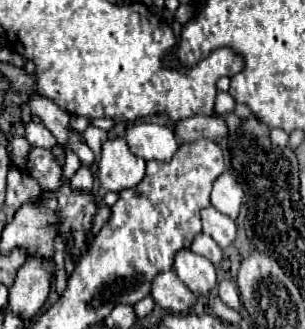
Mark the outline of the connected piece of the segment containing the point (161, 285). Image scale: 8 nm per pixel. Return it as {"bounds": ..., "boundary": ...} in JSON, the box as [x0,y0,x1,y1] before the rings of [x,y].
{"bounds":[151,270,195,312],"boundary":[[[173,270],[159,272],[151,280],[151,296],[153,300],[167,312],[187,312],[195,302],[195,294],[175,276]]]}

